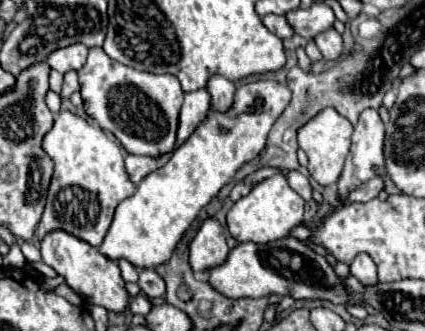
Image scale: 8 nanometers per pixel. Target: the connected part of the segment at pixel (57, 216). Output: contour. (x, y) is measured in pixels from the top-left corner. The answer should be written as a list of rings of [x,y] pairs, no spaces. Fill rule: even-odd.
[[[60,111],[56,115],[54,127],[46,133],[42,147],[54,161],[54,177],[48,189],[46,209],[36,229],[38,239],[42,239],[46,231],[62,227],[64,231],[78,235],[78,239],[86,239],[86,243],[100,247],[118,203],[136,191],[136,185],[130,181],[124,169],[122,147],[112,137],[108,137],[98,125],[88,123],[70,111]],[[66,187],[78,187],[80,191],[86,191],[86,195],[94,195],[94,203],[98,203],[94,219],[90,219],[90,215],[82,215],[82,211],[62,211],[62,203],[58,203],[58,199],[62,199],[62,191],[66,191]]]

